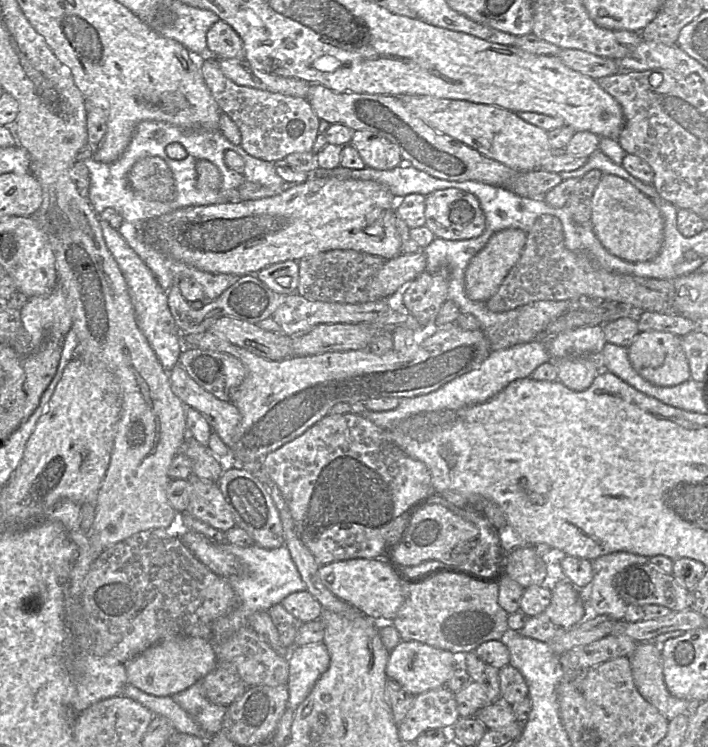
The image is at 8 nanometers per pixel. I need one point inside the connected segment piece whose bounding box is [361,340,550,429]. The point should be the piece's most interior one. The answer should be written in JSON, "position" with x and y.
{"position":[501,367]}

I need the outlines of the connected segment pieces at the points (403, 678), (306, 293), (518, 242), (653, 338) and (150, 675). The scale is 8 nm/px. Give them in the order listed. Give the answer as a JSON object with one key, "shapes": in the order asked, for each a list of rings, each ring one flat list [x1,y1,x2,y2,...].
{"shapes":[[[402,640,394,649,389,651,386,675,403,689,416,696,429,690,445,687,459,664,462,664,462,657,449,651,434,648,419,641]],[[330,250,304,257,298,261,299,284,297,293,312,301,364,303,378,300,370,296,370,285,386,259,355,250]],[[505,229,496,232,487,244,470,260,465,270,465,292,473,301,486,302,519,260,526,242,526,233,519,229]],[[654,330,643,331,636,336,627,350,629,361,634,370,653,385,676,386,691,378,680,336]],[[176,636,163,640,126,663,128,683,154,696,172,696,203,679,218,665,209,640,192,636]]]}

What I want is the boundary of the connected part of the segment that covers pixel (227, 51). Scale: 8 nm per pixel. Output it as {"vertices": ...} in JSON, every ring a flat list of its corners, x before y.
{"vertices":[[221,19,210,27,206,39,208,55,216,59,244,57,242,39,230,25]]}

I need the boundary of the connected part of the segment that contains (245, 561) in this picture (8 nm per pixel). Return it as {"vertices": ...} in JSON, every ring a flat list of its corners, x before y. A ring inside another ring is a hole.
{"vertices":[[221,542,216,545,223,551,233,554,242,564,241,573,225,578,234,589,238,603,228,614,213,622,212,631,217,639,224,639,241,627,249,625,248,621,253,613,267,612,270,607,280,604,288,595,307,590,286,545,274,549,266,549,258,545,241,548]]}

